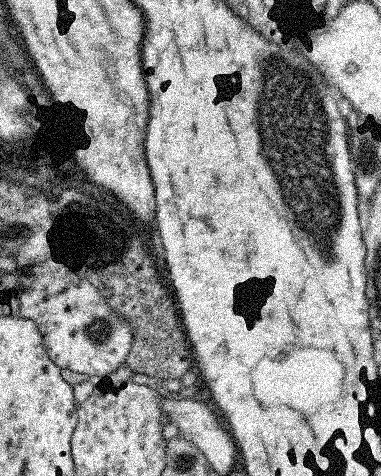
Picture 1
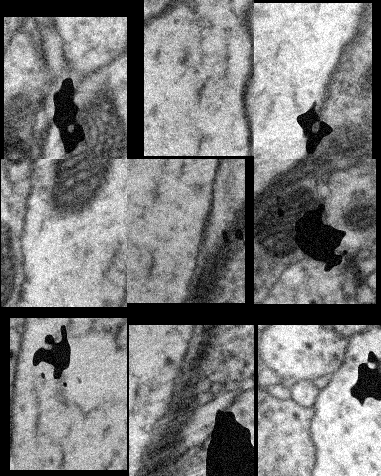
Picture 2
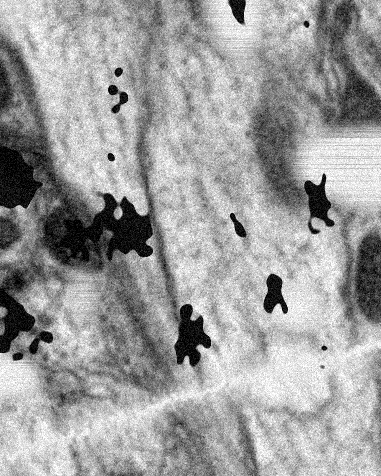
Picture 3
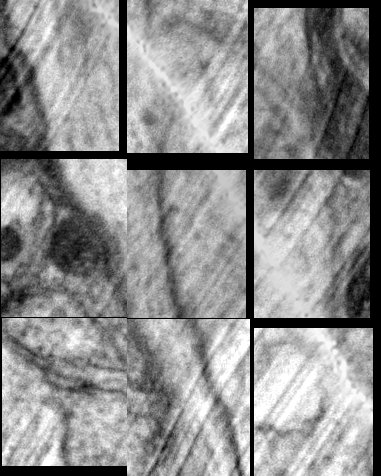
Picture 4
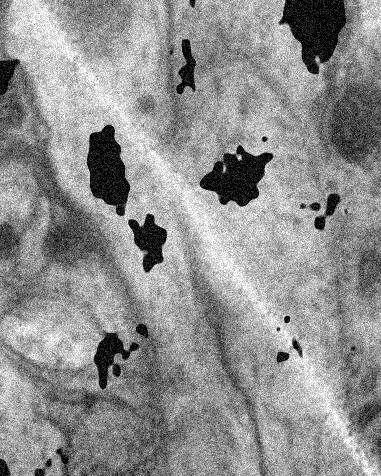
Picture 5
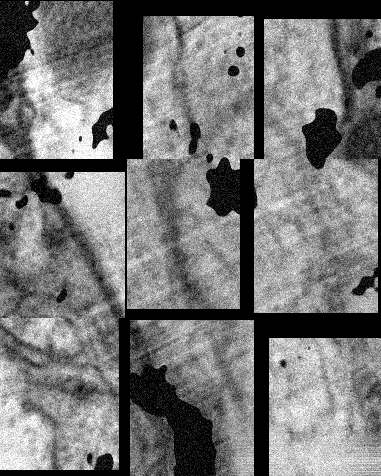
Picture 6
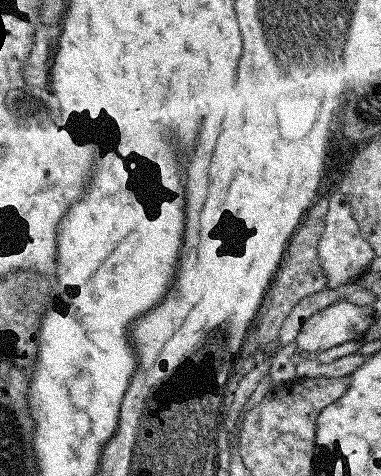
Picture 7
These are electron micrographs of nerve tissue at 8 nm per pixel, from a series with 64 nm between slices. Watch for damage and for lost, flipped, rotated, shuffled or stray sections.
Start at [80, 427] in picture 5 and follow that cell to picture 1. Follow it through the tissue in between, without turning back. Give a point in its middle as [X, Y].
[117, 441]

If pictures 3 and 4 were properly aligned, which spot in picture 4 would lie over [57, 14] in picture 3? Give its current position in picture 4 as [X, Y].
[67, 15]

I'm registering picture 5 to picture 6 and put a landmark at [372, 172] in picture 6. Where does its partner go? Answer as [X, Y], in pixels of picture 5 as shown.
[371, 166]

